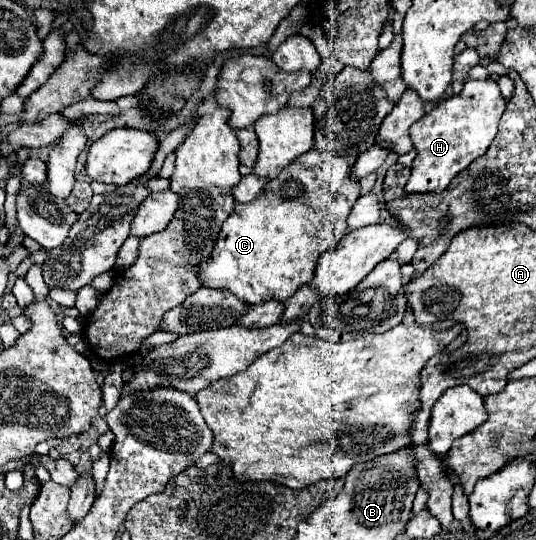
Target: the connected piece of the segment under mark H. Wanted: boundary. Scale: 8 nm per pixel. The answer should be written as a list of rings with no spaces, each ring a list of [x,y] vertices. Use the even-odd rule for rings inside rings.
[[[466,81],[460,95],[444,99],[420,121],[416,121],[410,127],[416,157],[412,161],[412,175],[406,183],[406,193],[442,193],[448,183],[462,169],[466,169],[466,165],[486,153],[496,137],[504,107],[506,101],[502,99],[496,81]]]

